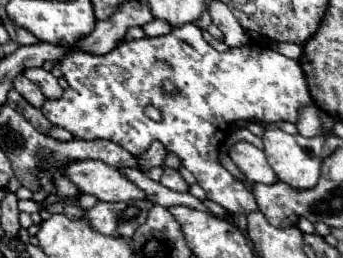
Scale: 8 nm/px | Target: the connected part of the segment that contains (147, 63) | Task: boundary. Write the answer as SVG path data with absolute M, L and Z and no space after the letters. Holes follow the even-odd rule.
M196 24L182 26L180 30L172 30L166 36L132 40L130 44L124 42L104 56L68 52L68 56L60 60L60 66L70 88L64 90L64 96L60 100L46 100L42 106L42 114L54 126L68 130L78 140L110 140L134 156L144 154L152 140L160 140L168 152L180 156L184 168L188 168L196 176L208 200L222 204L232 214L250 214L252 210L258 210L258 206L252 192L248 192L244 184L238 182L218 162L218 146L222 144L228 126L246 118L264 122L296 122L298 110L306 104L312 104L308 84L298 60L290 60L278 54L276 50L258 44L218 52L212 46L208 46ZM182 44L188 44L192 50L196 50L200 58L194 60L190 54L186 54ZM148 104L160 110L160 122L154 122L144 114L144 108Z

